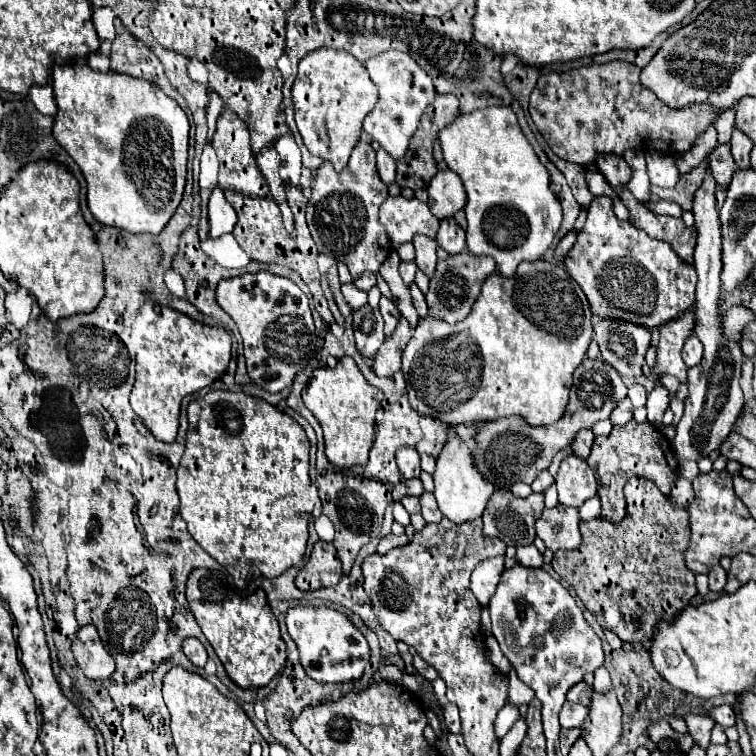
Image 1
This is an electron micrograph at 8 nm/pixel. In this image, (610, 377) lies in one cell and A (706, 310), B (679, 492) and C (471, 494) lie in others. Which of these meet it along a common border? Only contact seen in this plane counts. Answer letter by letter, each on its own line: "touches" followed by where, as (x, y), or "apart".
A: apart
B: apart
C: touches (481, 471)

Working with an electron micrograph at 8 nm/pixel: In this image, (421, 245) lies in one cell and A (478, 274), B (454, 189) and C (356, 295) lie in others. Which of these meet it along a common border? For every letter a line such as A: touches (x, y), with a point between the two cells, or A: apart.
A: touches (434, 270)
B: apart
C: apart

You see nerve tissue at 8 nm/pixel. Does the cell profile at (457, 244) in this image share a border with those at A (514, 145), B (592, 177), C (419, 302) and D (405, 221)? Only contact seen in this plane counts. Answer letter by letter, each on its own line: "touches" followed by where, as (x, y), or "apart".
A: touches (465, 239)
B: apart
C: apart
D: touches (438, 229)

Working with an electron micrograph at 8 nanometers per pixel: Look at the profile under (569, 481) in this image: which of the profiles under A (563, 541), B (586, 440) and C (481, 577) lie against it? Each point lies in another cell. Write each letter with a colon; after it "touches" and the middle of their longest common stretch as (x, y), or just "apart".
A: touches (568, 505)
B: touches (578, 456)
C: apart

